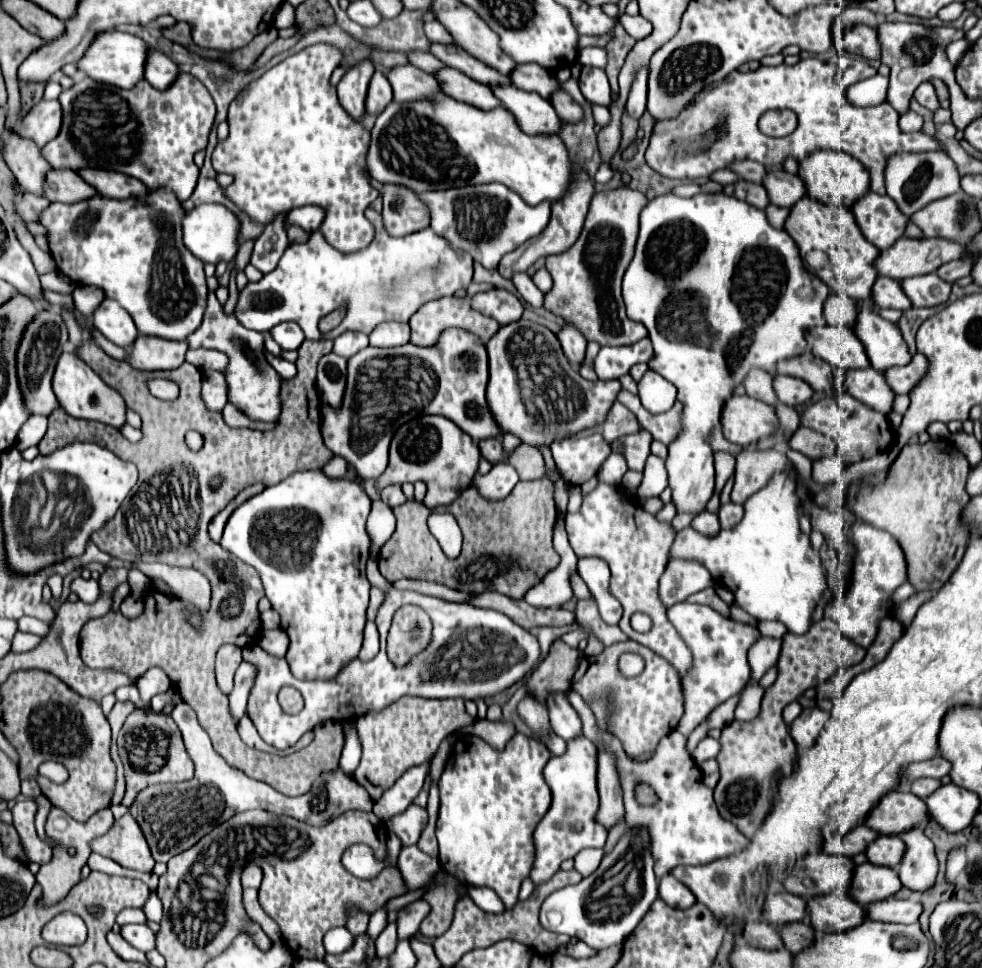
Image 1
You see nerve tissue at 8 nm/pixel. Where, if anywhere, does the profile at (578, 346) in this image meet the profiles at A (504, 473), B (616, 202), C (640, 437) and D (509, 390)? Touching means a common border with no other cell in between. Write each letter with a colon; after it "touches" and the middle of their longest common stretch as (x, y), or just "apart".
A: apart
B: touches (577, 329)
C: apart
D: touches (564, 353)

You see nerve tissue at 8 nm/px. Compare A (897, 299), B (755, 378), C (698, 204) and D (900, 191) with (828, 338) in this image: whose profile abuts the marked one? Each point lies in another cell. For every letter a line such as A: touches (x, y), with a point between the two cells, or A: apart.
A: apart
B: apart
C: touches (811, 328)
D: apart

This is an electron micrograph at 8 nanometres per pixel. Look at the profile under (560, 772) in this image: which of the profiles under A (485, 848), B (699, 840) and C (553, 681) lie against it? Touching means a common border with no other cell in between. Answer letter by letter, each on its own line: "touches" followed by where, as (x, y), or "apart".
A: touches (543, 816)
B: touches (591, 741)
C: apart

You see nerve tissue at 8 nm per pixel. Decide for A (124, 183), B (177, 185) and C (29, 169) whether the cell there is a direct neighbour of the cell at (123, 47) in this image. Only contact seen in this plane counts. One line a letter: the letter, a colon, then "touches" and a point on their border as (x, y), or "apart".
A: apart
B: touches (110, 83)
C: apart

